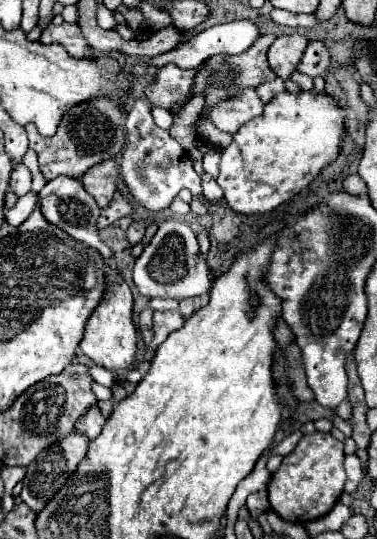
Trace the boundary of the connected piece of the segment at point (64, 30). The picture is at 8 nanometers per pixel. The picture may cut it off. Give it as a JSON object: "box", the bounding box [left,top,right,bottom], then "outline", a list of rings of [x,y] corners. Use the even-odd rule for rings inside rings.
{"box":[41,22,93,58],"outline":[[[63,22],[61,26],[49,24],[43,34],[41,34],[41,44],[49,46],[53,42],[59,42],[71,56],[81,56],[81,58],[89,58],[93,56],[93,48],[85,42],[85,36],[81,34],[81,28],[77,24],[67,24]]]}

